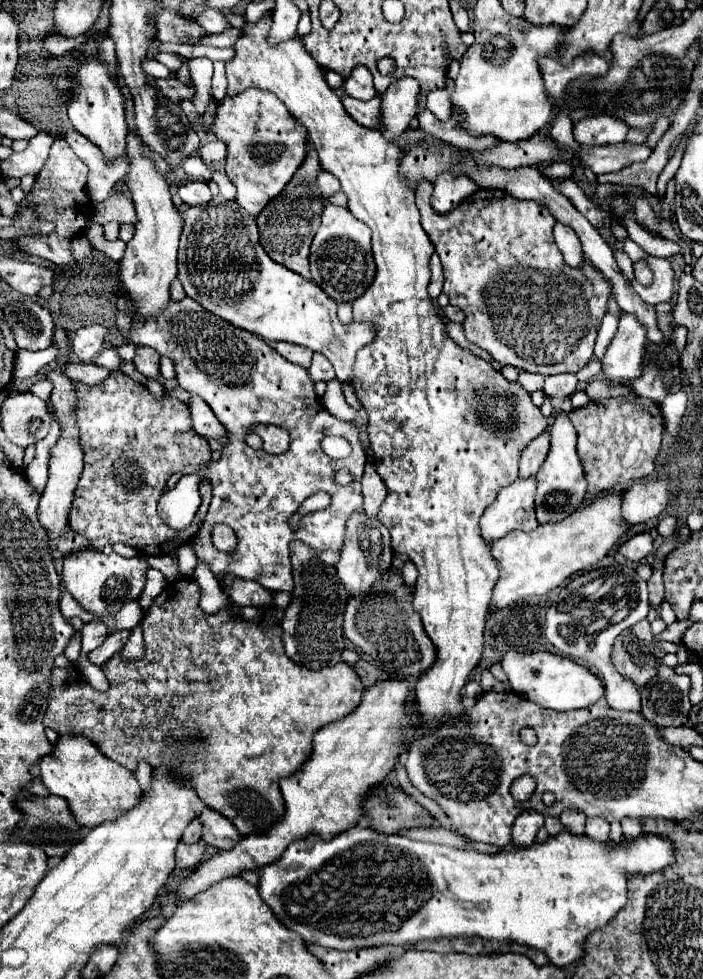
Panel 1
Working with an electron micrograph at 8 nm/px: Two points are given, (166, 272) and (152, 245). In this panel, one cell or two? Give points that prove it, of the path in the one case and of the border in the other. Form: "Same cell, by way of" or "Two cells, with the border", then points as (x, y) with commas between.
Same cell, by way of (159, 258)

